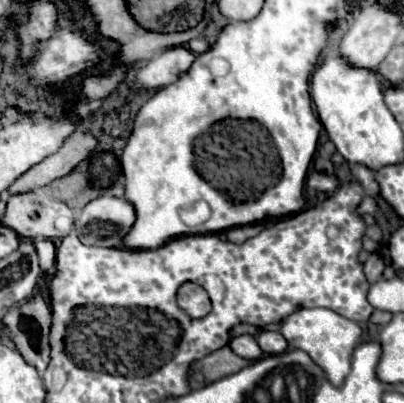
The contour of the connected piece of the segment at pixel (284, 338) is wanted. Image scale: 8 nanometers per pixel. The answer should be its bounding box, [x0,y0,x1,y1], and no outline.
[258,307,362,387]

